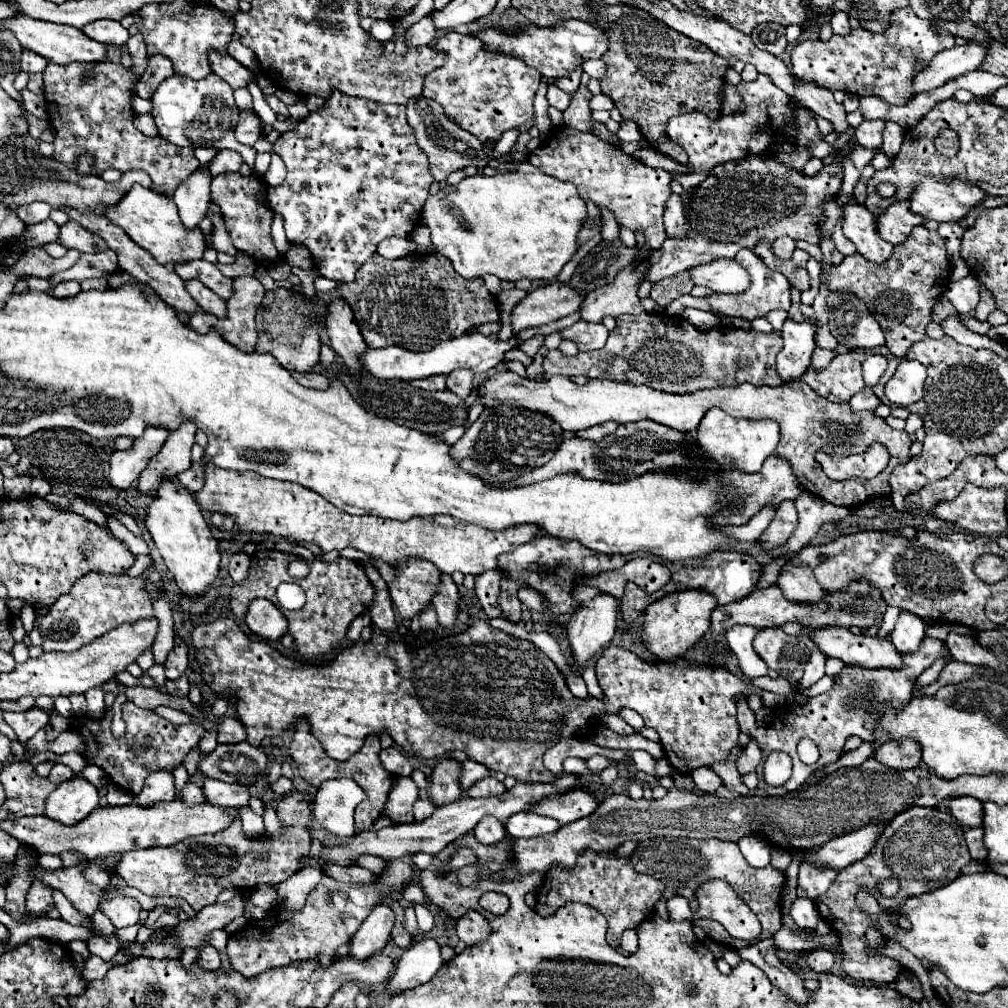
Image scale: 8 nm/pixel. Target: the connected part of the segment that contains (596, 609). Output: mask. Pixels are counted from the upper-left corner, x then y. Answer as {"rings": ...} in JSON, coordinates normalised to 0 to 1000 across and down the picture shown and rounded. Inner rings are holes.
{"rings":[[[595,588],[587,596],[577,598],[567,610],[562,620],[562,628],[573,662],[579,662],[601,638],[607,636],[611,626],[611,610],[613,596],[603,588]]]}

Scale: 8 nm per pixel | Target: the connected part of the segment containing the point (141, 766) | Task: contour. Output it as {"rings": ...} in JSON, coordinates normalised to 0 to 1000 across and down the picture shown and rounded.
{"rings":[[[125,695],[121,697],[121,713],[125,717],[125,727],[121,731],[111,729],[111,703],[105,703],[101,713],[91,711],[77,711],[73,717],[73,723],[79,727],[83,743],[81,751],[85,757],[93,757],[103,763],[103,767],[123,785],[137,789],[143,773],[149,765],[161,763],[161,765],[173,765],[183,751],[196,739],[200,729],[204,727],[198,719],[173,719],[159,709],[155,709],[149,703],[135,701],[133,697]]]}

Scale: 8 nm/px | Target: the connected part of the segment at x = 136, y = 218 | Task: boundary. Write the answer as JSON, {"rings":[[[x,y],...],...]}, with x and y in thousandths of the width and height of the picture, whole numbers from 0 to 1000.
{"rings":[[[133,182],[133,186],[129,189],[125,189],[125,193],[121,193],[121,197],[117,201],[101,203],[101,207],[103,207],[105,215],[109,215],[115,223],[119,223],[135,243],[145,247],[161,263],[187,261],[187,259],[198,257],[204,247],[202,233],[198,231],[198,227],[183,229],[183,223],[177,215],[177,207],[173,205],[171,197],[157,193],[151,188],[145,188],[137,182]]]}

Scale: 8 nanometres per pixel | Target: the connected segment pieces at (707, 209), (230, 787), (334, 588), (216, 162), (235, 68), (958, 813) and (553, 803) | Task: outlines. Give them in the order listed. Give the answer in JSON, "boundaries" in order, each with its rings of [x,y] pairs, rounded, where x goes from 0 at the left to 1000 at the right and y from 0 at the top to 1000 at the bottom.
{"boundaries":[[[[744,154],[732,160],[710,164],[704,168],[700,180],[687,188],[679,209],[685,223],[681,235],[663,235],[653,249],[643,255],[643,269],[639,279],[655,279],[677,271],[692,261],[710,255],[728,257],[736,245],[748,247],[754,239],[768,239],[772,235],[798,237],[812,241],[812,217],[815,213],[815,199],[827,197],[835,184],[835,172],[830,160],[817,164],[810,176],[800,176],[784,166],[764,158]]],[[[202,773],[200,785],[206,797],[218,801],[244,801],[250,791],[246,781],[240,781],[238,777],[222,777],[214,773]]],[[[335,553],[333,557],[306,557],[308,568],[298,574],[298,582],[304,588],[304,598],[296,606],[280,606],[288,618],[288,628],[294,636],[294,644],[304,654],[315,654],[327,650],[343,632],[347,618],[369,602],[371,582],[367,582],[367,574],[363,574],[363,566],[359,566],[359,559]]],[[[228,148],[216,150],[214,156],[208,160],[208,174],[214,176],[214,174],[224,172],[224,170],[236,170],[238,168],[238,162],[240,162],[238,152],[228,150]]],[[[208,51],[206,55],[208,59],[208,66],[210,70],[220,76],[224,82],[228,82],[232,88],[236,86],[244,86],[244,82],[250,78],[248,70],[244,66],[240,66],[234,59],[230,59],[228,55],[216,55],[216,51]]],[[[948,791],[942,795],[942,807],[958,820],[974,820],[974,795],[966,791]]],[[[569,783],[560,789],[542,791],[538,797],[530,801],[530,807],[550,811],[558,818],[569,816],[581,809],[587,809],[593,803],[593,793],[589,787],[581,783]]]]}

